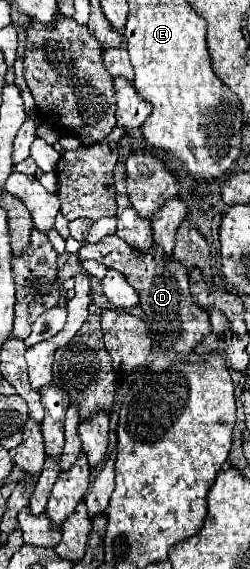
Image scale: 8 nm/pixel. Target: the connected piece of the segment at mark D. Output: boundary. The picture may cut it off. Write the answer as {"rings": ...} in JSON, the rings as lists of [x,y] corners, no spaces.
{"rings":[[[108,235],[100,243],[84,243],[82,249],[78,251],[78,259],[80,261],[96,259],[98,263],[104,263],[106,267],[118,269],[126,277],[126,281],[140,295],[140,307],[146,313],[148,329],[160,351],[170,351],[180,357],[188,357],[202,343],[202,339],[210,335],[212,325],[210,325],[208,313],[196,307],[190,295],[186,267],[180,263],[174,263],[172,259],[166,259],[158,245],[152,245],[152,249],[146,255],[142,255],[140,251],[120,241],[120,237]]]}

